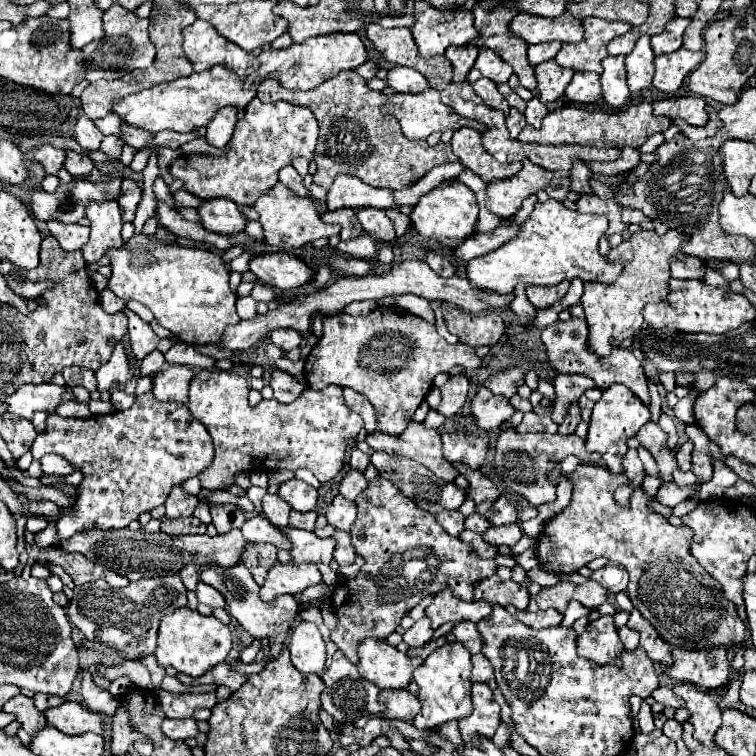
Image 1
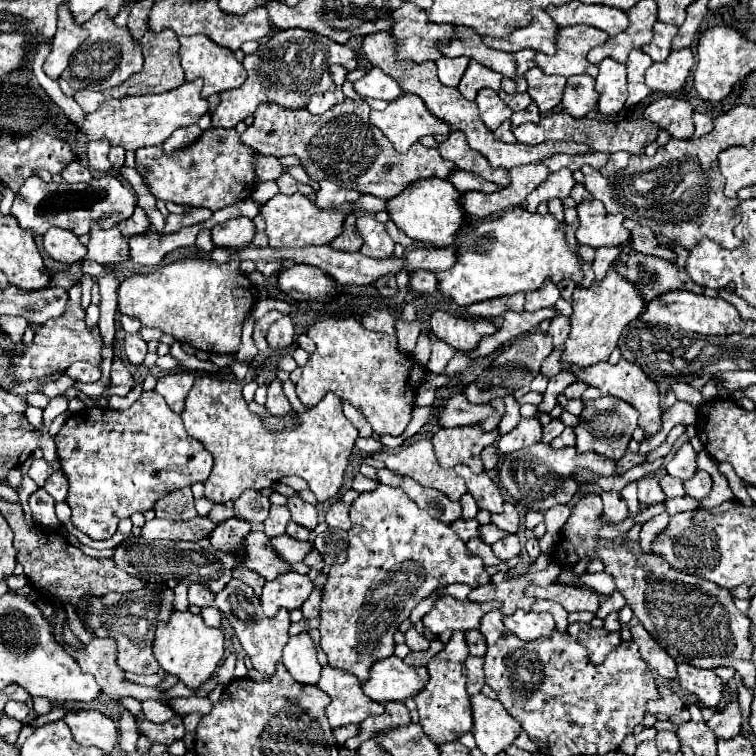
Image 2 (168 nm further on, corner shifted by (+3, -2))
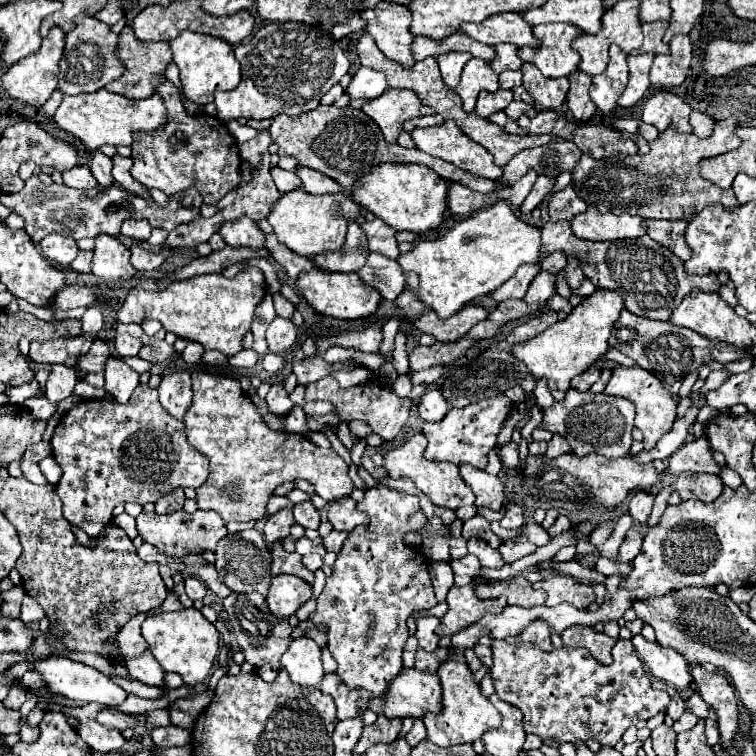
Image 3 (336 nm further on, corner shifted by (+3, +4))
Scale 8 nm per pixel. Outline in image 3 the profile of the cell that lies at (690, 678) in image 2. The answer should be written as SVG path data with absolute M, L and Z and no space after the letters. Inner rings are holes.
M691 665L691 675L693 675L693 687L699 691L705 703L717 711L719 737L721 737L719 745L727 749L729 743L737 741L739 733L739 709L735 691L725 675L709 673L701 665Z

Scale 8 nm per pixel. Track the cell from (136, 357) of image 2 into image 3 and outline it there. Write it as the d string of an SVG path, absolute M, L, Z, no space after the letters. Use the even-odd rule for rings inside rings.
M129 333L115 335L113 345L115 345L115 351L117 351L117 355L119 355L119 357L133 357L133 355L137 355L137 353L139 353L139 349L143 347L141 339L131 337Z

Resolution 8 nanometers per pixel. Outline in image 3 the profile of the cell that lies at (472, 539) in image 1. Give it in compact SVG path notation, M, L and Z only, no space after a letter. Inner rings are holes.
M471 539L467 541L467 547L469 547L469 553L477 555L481 565L483 567L489 567L489 569L499 569L505 565L501 553L497 549L491 549L485 541L479 541L479 539Z

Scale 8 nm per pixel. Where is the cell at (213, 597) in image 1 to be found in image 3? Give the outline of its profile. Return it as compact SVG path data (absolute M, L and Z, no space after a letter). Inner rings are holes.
M185 579L185 593L187 593L187 597L189 599L203 599L205 597L205 593L207 593L207 589L205 589L205 585L199 581L199 579Z

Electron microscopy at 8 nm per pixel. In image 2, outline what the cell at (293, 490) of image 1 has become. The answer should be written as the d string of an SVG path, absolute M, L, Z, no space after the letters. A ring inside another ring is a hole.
M291 495L287 501L287 507L291 511L291 519L307 529L315 529L317 527L317 509L315 505L303 501L299 495Z

